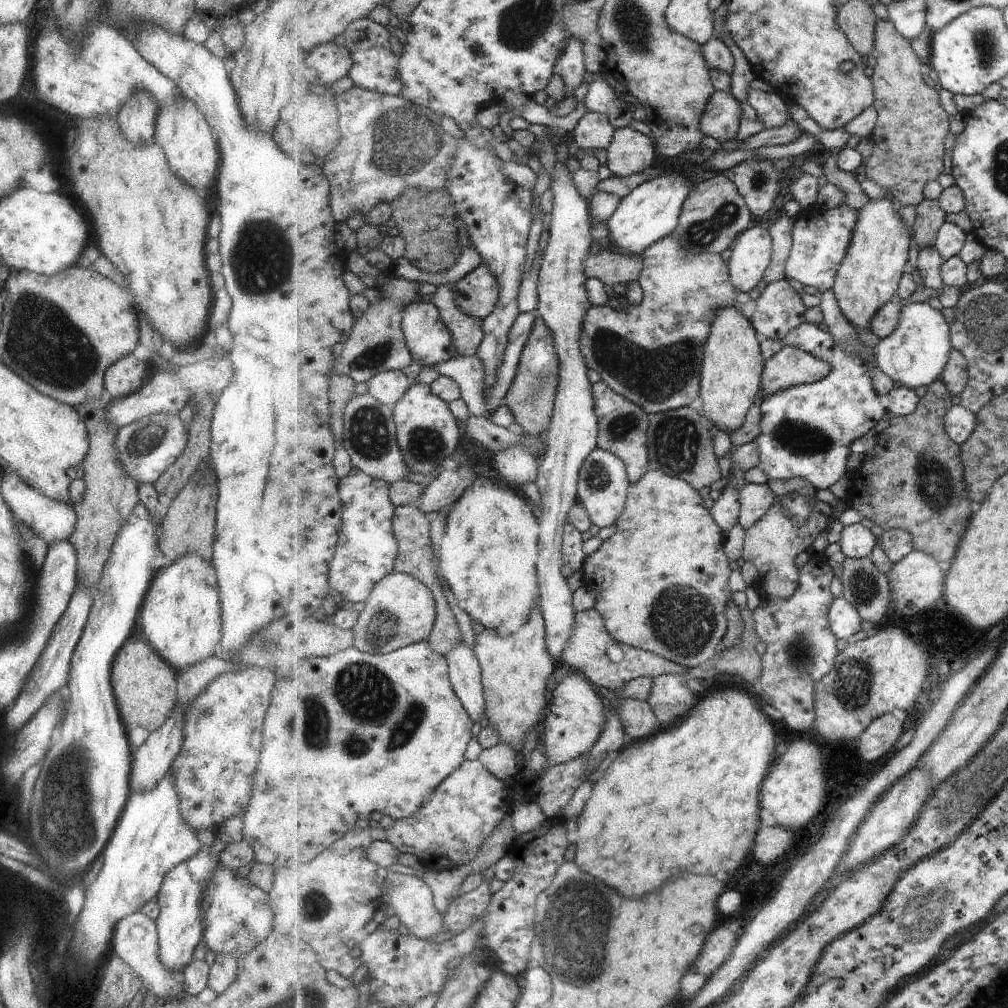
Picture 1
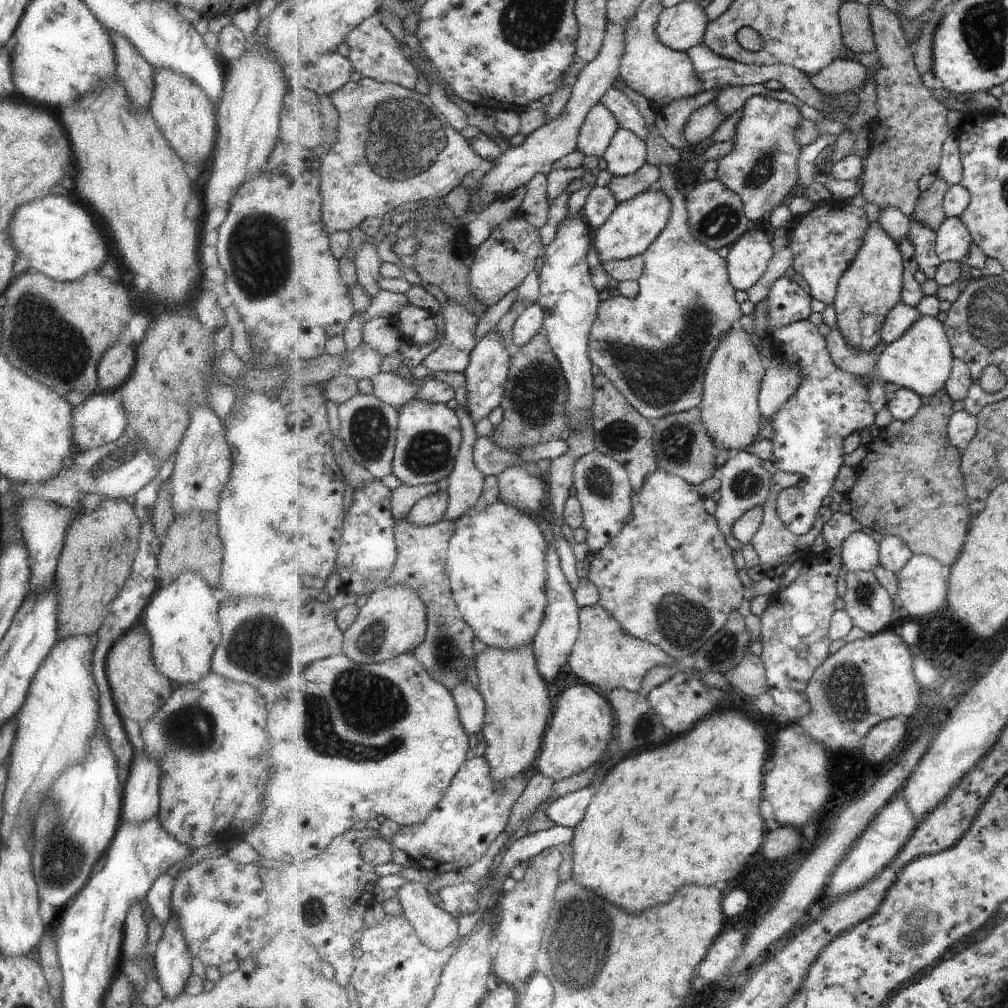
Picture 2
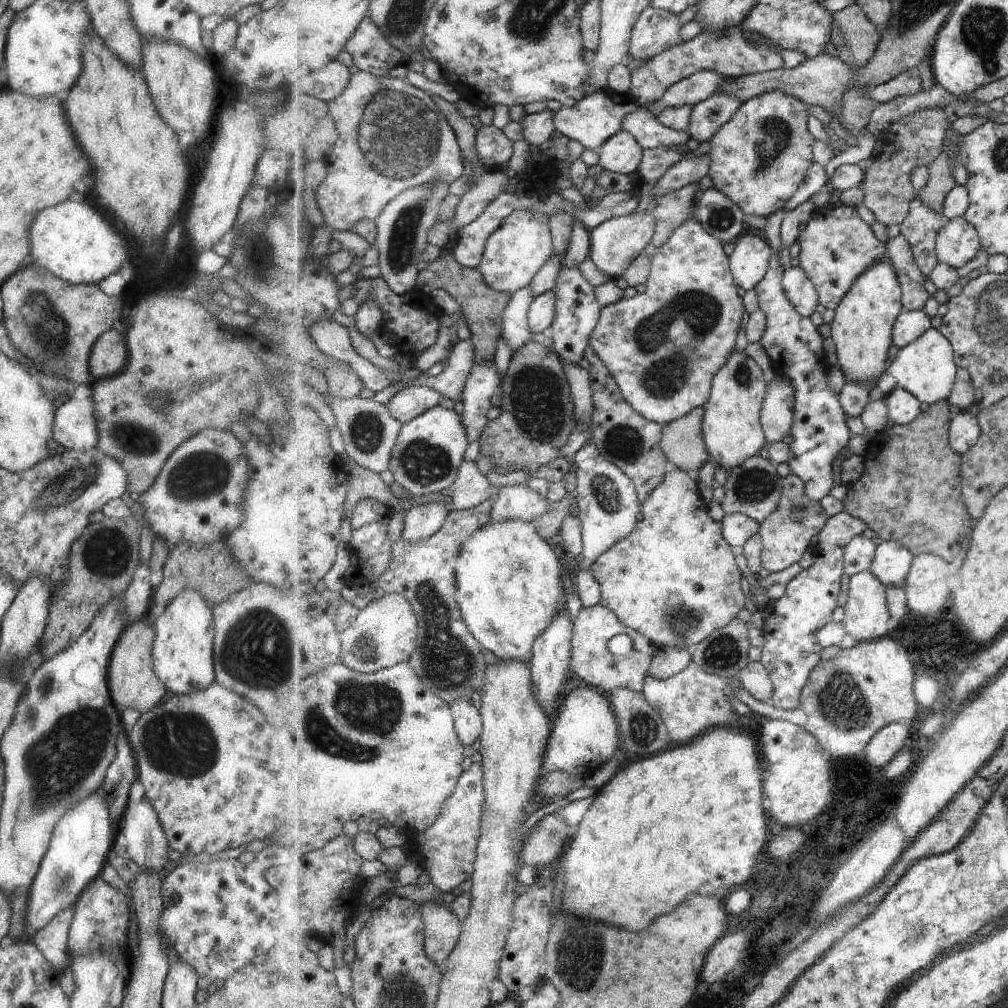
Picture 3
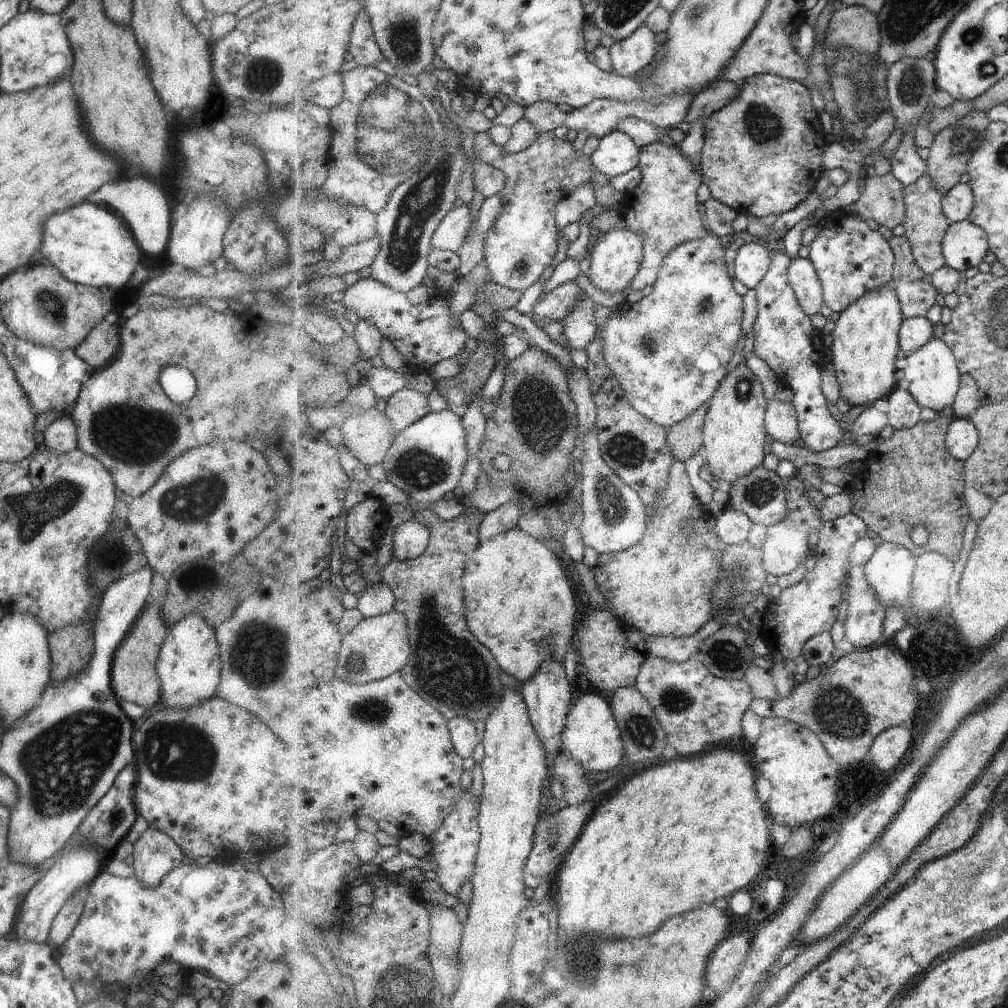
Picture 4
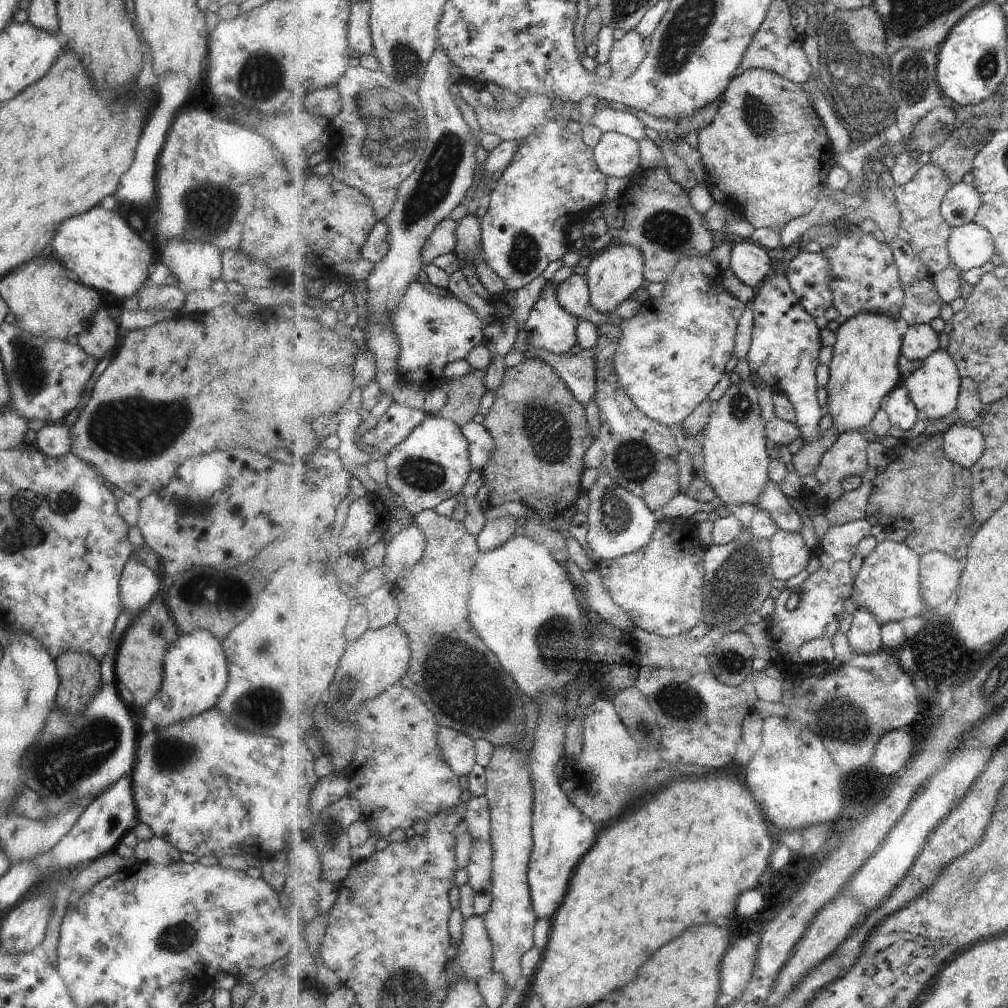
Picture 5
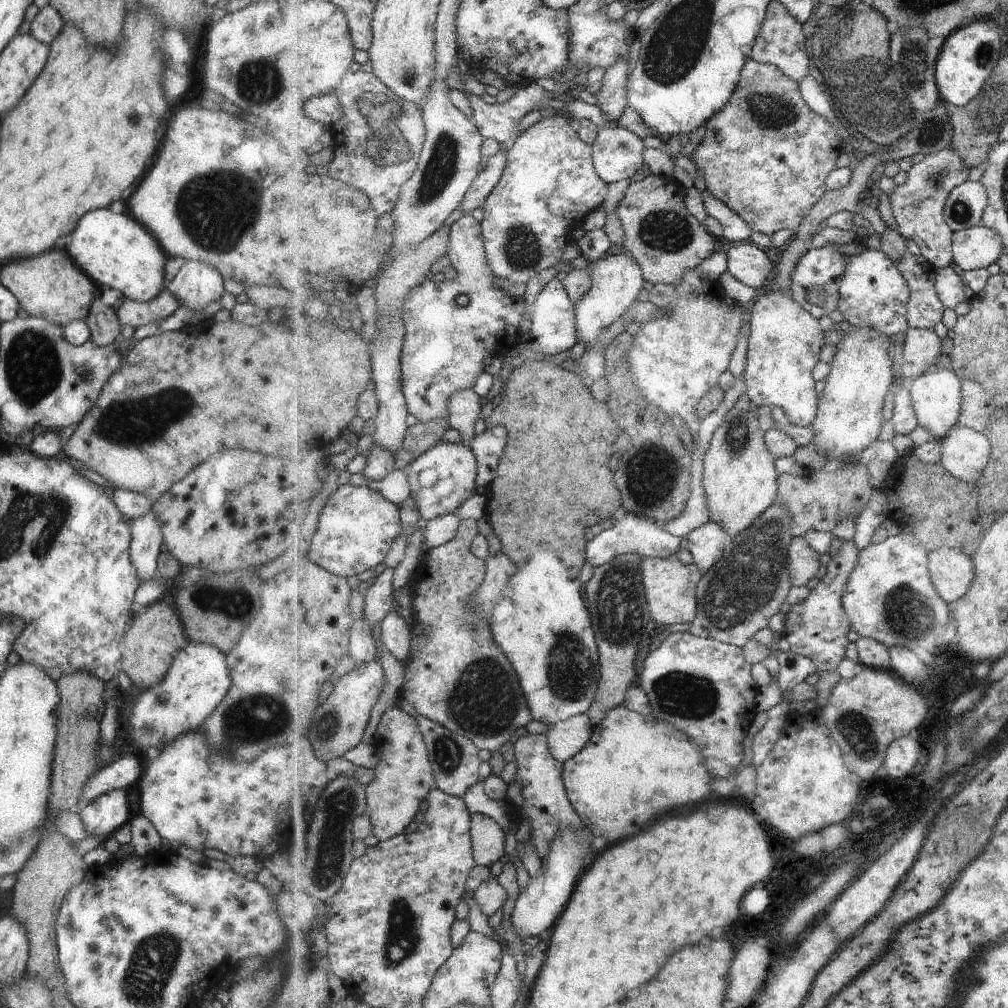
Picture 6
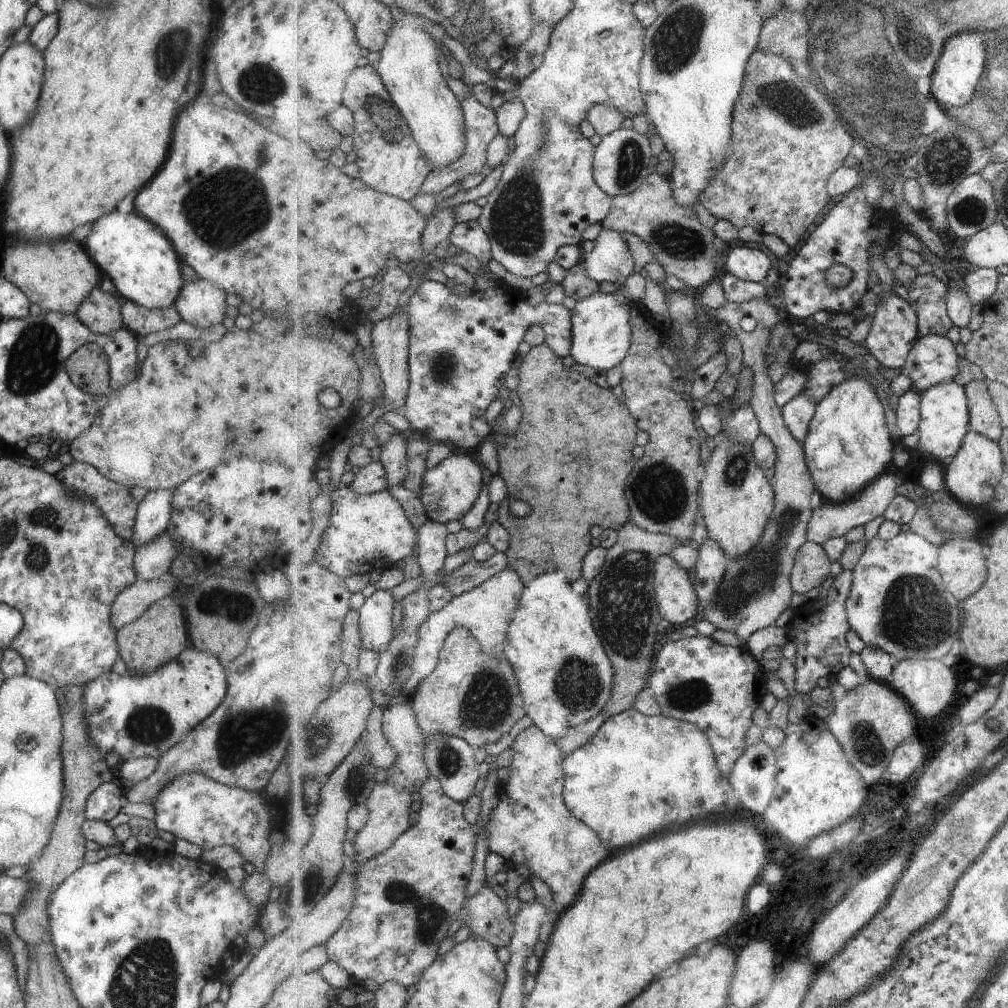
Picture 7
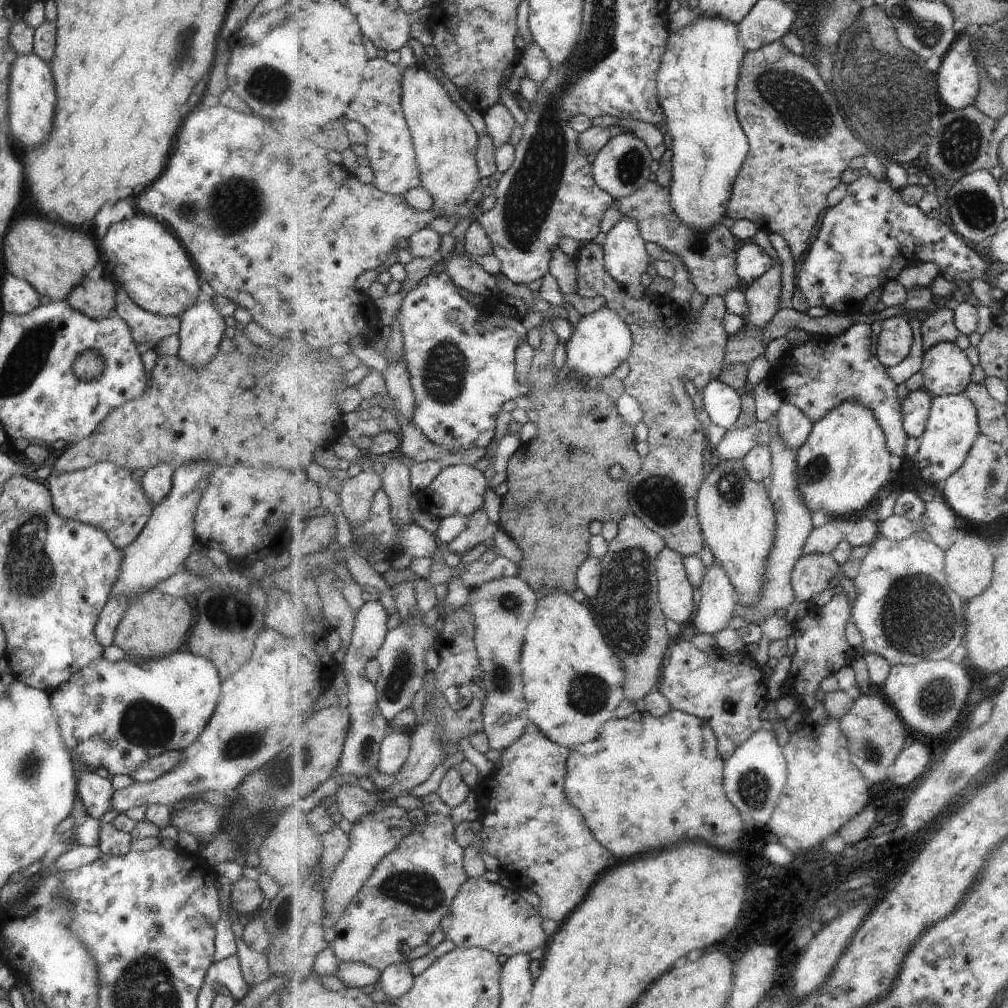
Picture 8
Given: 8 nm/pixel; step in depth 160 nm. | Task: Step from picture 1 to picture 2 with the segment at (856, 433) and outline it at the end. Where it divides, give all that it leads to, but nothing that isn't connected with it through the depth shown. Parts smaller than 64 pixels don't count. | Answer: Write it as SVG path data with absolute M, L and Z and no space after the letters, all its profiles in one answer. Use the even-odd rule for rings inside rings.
M809 319L779 328L773 332L770 338L776 350L782 353L789 362L795 362L797 366L801 366L801 372L803 372L801 388L775 414L775 418L770 424L775 431L771 438L771 444L773 444L771 462L775 464L777 471L803 474L803 477L807 478L807 484L801 487L787 488L779 494L778 514L794 534L805 535L813 529L822 508L823 498L830 496L833 484L843 468L846 456L843 452L845 438L853 432L860 433L864 428L873 426L877 422L877 418L875 418L877 412L875 412L875 406L870 402L868 382L860 375L850 374L835 364L834 359L831 358L827 338L821 335L819 328Z

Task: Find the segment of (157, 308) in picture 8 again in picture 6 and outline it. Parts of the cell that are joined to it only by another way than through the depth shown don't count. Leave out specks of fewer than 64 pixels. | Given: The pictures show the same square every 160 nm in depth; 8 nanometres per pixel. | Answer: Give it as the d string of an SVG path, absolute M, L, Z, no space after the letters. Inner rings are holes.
M91 210L79 218L71 230L71 242L64 251L73 264L100 289L118 290L124 299L136 302L152 300L163 288L163 268L167 255L152 236L127 212L113 214L111 210Z

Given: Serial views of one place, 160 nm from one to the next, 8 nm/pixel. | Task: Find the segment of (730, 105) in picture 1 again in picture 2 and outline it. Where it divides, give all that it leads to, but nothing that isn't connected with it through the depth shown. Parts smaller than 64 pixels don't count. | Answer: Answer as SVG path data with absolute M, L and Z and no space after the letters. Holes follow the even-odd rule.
M711 102L706 106L695 109L695 112L689 116L689 123L683 130L682 137L699 148L702 140L712 138L712 134L717 132L717 128L727 119L727 114L719 110L717 102Z

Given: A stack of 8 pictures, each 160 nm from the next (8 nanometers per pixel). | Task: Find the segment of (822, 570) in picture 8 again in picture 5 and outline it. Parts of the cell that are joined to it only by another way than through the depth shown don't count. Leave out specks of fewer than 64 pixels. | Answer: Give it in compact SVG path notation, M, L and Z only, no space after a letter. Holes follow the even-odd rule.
M779 529L775 536L770 538L770 547L774 578L785 581L807 570L811 560L811 550L807 548L800 533Z

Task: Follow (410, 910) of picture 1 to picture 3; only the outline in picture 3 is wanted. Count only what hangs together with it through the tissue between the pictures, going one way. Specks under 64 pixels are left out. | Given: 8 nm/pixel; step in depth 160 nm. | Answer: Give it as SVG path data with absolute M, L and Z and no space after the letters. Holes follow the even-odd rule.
M433 900L421 904L419 910L425 922L426 954L437 965L444 967L462 937L463 921L447 910L446 904Z

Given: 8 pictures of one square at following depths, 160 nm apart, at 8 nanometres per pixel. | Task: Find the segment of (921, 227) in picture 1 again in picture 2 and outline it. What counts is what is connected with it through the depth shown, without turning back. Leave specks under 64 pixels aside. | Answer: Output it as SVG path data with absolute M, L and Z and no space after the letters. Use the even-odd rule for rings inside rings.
M937 174L933 188L922 192L913 219L917 219L937 232L943 222L948 219L944 210L944 199L949 188L949 184Z

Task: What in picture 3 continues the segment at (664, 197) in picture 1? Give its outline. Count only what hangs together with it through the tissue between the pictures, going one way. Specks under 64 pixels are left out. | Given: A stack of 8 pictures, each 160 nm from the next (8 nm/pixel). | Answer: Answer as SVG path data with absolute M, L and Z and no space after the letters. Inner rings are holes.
M633 212L602 223L591 234L590 260L610 279L616 280L650 246L655 237L657 218L651 212Z

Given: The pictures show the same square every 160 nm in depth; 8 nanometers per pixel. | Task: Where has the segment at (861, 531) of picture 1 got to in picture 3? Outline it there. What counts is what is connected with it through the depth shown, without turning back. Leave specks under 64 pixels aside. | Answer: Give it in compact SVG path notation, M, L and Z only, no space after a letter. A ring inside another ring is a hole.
M870 533L853 538L844 549L844 572L851 578L858 573L871 571L877 548Z

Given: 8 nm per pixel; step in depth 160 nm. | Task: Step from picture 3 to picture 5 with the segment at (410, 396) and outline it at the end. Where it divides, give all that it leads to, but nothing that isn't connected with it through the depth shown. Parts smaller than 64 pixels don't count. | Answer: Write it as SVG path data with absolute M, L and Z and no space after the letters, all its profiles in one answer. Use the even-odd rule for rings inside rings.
M394 402L379 419L379 426L365 434L363 442L375 446L383 456L387 457L428 417L429 415L423 410L399 406Z

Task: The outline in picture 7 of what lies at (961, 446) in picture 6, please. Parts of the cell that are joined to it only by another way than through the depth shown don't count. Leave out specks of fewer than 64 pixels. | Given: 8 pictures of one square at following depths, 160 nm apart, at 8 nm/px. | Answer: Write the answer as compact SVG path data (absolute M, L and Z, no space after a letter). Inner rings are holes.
M971 429L964 438L959 454L943 469L943 485L964 505L989 506L995 498L996 488L1001 482L1006 461L1002 447L994 439Z

